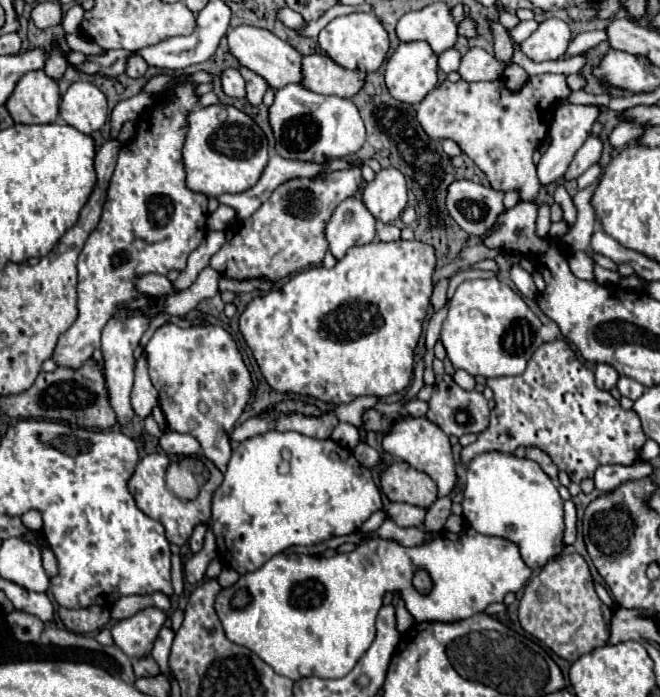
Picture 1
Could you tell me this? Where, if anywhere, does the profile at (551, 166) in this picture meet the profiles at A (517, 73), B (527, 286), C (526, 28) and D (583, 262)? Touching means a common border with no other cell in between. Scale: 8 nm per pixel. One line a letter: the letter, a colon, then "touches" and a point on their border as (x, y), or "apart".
A: apart
B: apart
C: apart
D: apart

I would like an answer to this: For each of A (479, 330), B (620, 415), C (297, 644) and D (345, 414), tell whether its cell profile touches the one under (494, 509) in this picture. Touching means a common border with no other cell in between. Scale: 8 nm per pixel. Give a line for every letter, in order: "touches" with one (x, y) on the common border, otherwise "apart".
A: apart
B: touches (488, 451)
C: touches (505, 539)
D: apart

